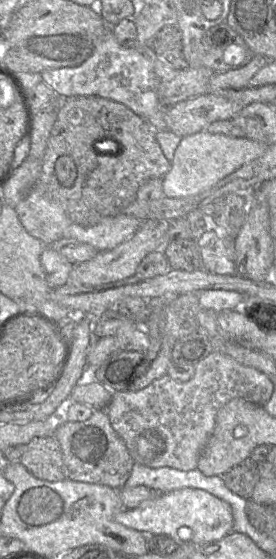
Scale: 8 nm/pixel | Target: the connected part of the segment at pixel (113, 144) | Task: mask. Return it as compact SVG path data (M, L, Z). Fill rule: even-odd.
M74 96L60 100L60 107L58 110L56 121L50 132L50 136L47 141L45 152L41 159L41 172L40 176L35 184L37 191L45 198L56 203L60 206L72 223L76 223L82 226L94 226L102 221L106 217L116 216L136 201L138 189L144 185L147 181L154 178L163 178L170 170L171 163L163 154L156 138L156 132L151 126L140 116L134 113L127 106L98 96ZM100 139L111 139L106 140L106 151L108 154L98 154L94 149L94 143Z

